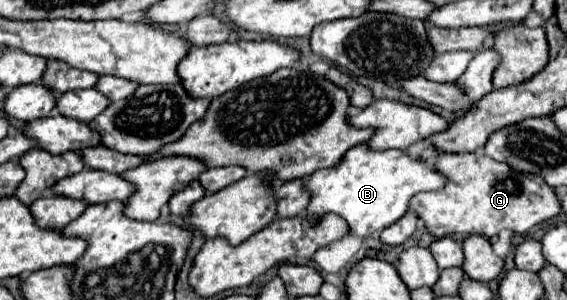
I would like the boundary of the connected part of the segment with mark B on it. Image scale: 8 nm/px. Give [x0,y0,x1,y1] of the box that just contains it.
[306,142,444,236]

